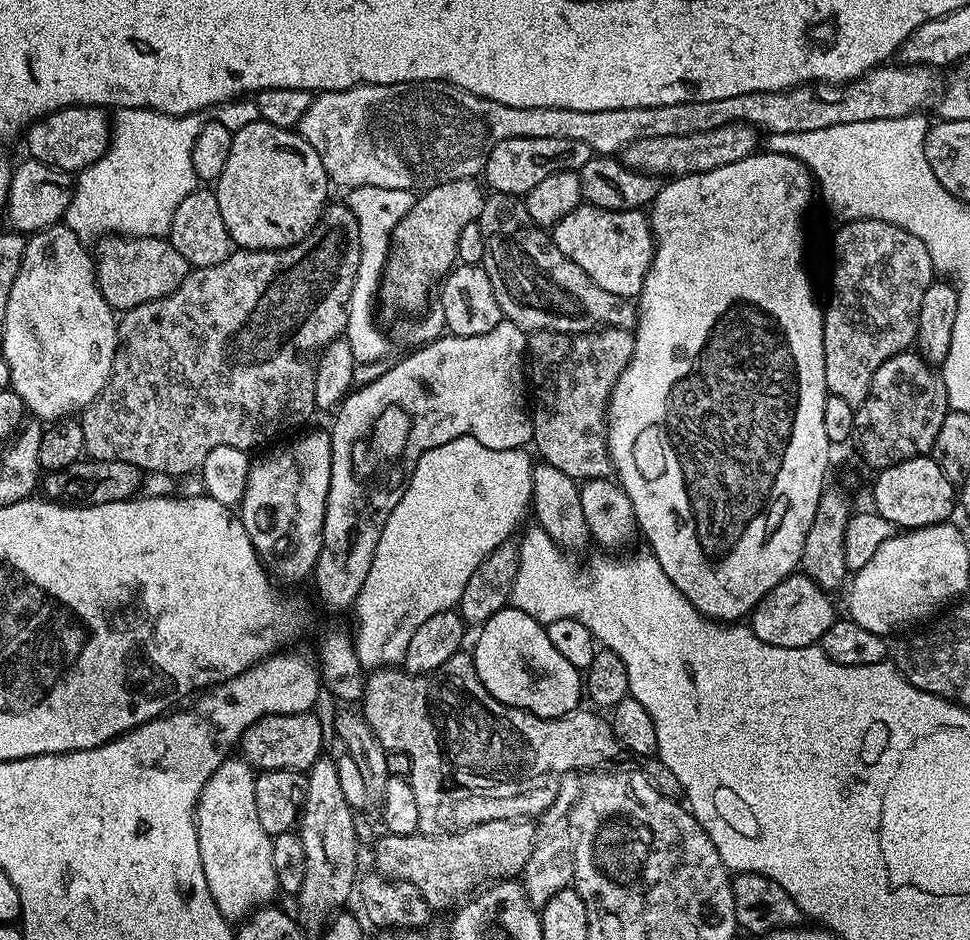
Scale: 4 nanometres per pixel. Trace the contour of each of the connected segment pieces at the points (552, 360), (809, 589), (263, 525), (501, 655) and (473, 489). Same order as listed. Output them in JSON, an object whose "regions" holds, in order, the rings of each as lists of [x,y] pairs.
{"regions":[[[[598,328],[595,332],[533,332],[528,336],[527,363],[532,368],[530,380],[530,415],[532,444],[540,451],[539,459],[558,466],[562,474],[570,474],[577,482],[606,479],[613,475],[612,459],[608,453],[608,399],[622,370],[632,357],[634,336],[625,328]]],[[[793,574],[778,582],[774,590],[770,590],[756,603],[750,613],[750,626],[756,637],[770,646],[805,648],[811,644],[819,645],[822,634],[826,634],[826,630],[830,630],[838,618],[832,599],[809,576]]],[[[327,431],[308,432],[289,444],[279,444],[272,446],[277,448],[269,447],[261,460],[251,461],[238,515],[250,542],[260,553],[265,569],[281,585],[300,584],[315,573],[318,554],[322,550],[324,511],[330,490],[332,437]]],[[[509,606],[498,610],[479,632],[476,649],[471,649],[470,655],[476,664],[478,678],[482,678],[482,686],[486,686],[498,702],[549,718],[565,716],[581,707],[581,669],[570,666],[570,662],[554,650],[545,625],[530,618],[521,608]]],[[[459,436],[442,446],[434,446],[430,450],[426,450],[422,454],[422,458],[418,458],[418,462],[414,466],[412,475],[408,478],[408,484],[404,488],[404,493],[398,502],[398,506],[394,506],[390,518],[386,518],[386,526],[382,530],[382,538],[378,538],[378,550],[374,550],[374,562],[370,562],[370,574],[366,574],[366,582],[362,582],[362,590],[358,594],[354,605],[354,613],[356,612],[354,643],[356,646],[356,657],[361,668],[375,670],[385,666],[399,665],[406,654],[406,646],[410,646],[410,638],[414,638],[414,630],[418,630],[418,626],[422,626],[422,622],[426,622],[426,618],[430,618],[439,612],[455,609],[459,605],[460,595],[470,578],[472,569],[477,568],[482,559],[480,547],[485,544],[488,550],[496,550],[492,548],[498,547],[500,540],[506,539],[511,534],[512,527],[519,522],[524,508],[526,512],[526,509],[529,507],[532,498],[532,465],[534,460],[533,457],[528,457],[526,453],[527,451],[524,448],[490,450],[486,446],[482,446],[482,442],[478,442],[473,436]]]]}

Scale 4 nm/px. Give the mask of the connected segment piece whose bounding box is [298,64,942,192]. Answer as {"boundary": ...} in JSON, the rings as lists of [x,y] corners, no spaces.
{"boundary":[[[925,64],[895,66],[896,68],[888,67],[892,66],[871,68],[868,72],[863,72],[857,80],[850,80],[846,84],[829,87],[827,89],[828,97],[824,97],[820,92],[815,92],[817,90],[815,87],[801,86],[798,88],[789,88],[787,92],[734,94],[734,98],[718,98],[714,102],[678,102],[674,106],[638,106],[637,108],[627,108],[626,110],[566,110],[558,106],[534,106],[533,108],[527,108],[526,106],[506,106],[502,102],[494,102],[493,100],[487,100],[481,96],[470,94],[458,86],[448,84],[445,80],[426,80],[414,84],[359,84],[346,90],[319,93],[313,99],[310,110],[306,110],[306,114],[302,114],[298,131],[303,140],[310,142],[310,146],[314,146],[314,150],[318,150],[318,158],[322,158],[322,166],[326,170],[329,181],[333,185],[341,184],[344,190],[361,188],[362,186],[382,186],[386,190],[406,190],[407,192],[412,192],[413,190],[427,190],[438,186],[442,182],[479,177],[486,166],[486,158],[490,158],[490,150],[494,150],[494,146],[498,146],[498,142],[502,142],[506,138],[574,138],[574,142],[586,142],[586,146],[590,146],[590,150],[595,155],[616,156],[617,154],[623,153],[624,148],[630,146],[630,142],[638,142],[642,138],[689,136],[690,134],[698,134],[699,132],[706,132],[708,130],[718,130],[727,124],[751,124],[757,130],[763,130],[765,128],[765,133],[768,134],[790,134],[791,132],[805,132],[806,130],[826,130],[826,126],[846,126],[846,122],[874,122],[878,118],[902,118],[903,116],[911,116],[924,110],[924,107],[931,100],[933,103],[937,99],[938,93],[942,88],[942,76],[937,69],[928,68]]]}

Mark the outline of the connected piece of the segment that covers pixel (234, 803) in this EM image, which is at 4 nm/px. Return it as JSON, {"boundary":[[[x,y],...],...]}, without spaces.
{"boundary":[[[229,758],[210,774],[196,803],[198,854],[202,854],[202,870],[206,870],[206,886],[229,922],[240,922],[253,910],[268,906],[278,896],[278,878],[274,878],[274,862],[270,862],[272,837],[258,823],[254,810],[254,782],[257,773],[243,758]]]}

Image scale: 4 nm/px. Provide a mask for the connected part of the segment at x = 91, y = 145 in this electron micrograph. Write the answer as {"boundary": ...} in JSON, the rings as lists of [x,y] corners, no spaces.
{"boundary":[[[60,108],[28,125],[27,136],[27,155],[31,159],[42,162],[45,168],[79,174],[106,154],[112,140],[112,126],[109,113],[103,108]]]}

